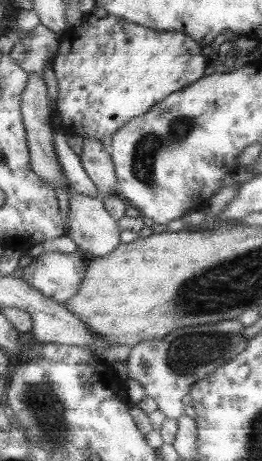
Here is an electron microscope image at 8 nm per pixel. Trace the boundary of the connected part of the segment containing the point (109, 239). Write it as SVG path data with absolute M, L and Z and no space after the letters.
M71 193L69 202L68 234L81 250L89 252L95 258L103 258L113 253L122 244L122 227L118 223L119 220L109 214L101 196L93 198L90 195Z

